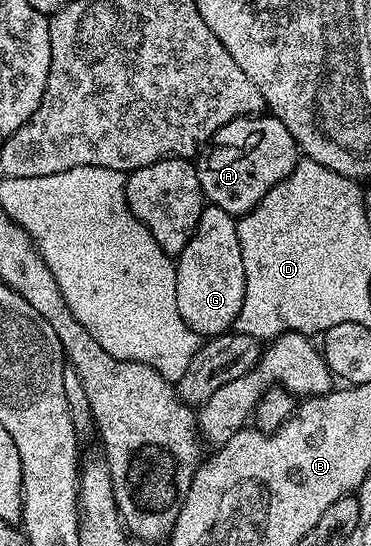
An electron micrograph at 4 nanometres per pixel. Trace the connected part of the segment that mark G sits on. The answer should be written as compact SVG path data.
M204 206L197 229L177 256L177 309L200 337L228 334L235 326L235 318L241 313L241 301L245 301L245 265L241 261L241 241L236 216L225 209Z

